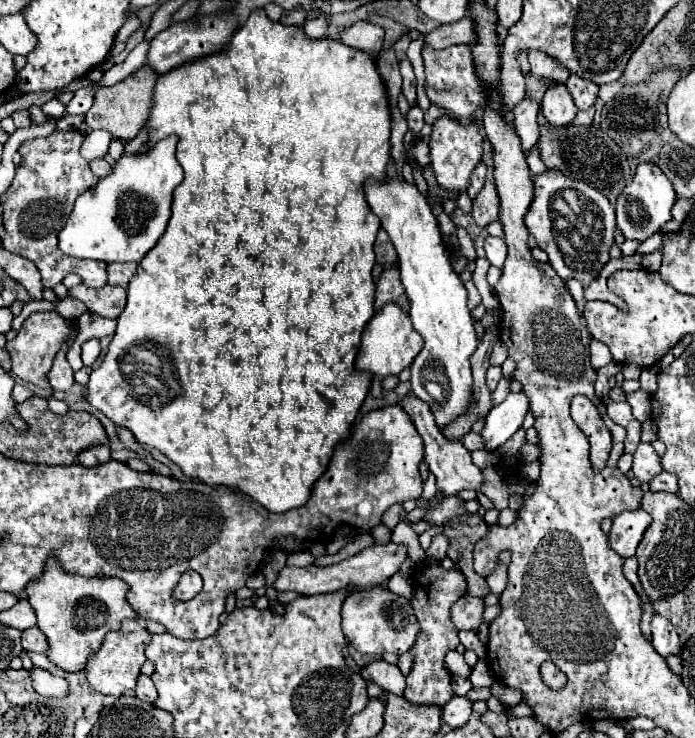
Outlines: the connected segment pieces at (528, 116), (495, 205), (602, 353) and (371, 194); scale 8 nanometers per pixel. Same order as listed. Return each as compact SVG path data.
M526 98L514 110L516 112L514 114L516 116L514 118L514 130L520 138L520 144L522 144L524 152L528 152L540 140L540 130L538 130L538 122L536 122L538 110L540 110L540 106L532 100L526 100Z
M486 182L482 192L472 202L472 218L480 228L486 228L490 222L500 220L500 198L494 182Z
M594 338L590 340L590 354L592 354L592 366L596 370L600 370L602 366L612 362L612 354L610 354L608 346L604 342L600 342L600 340L594 340Z
M396 178L386 184L370 180L366 182L366 200L396 248L402 284L410 302L408 314L414 330L424 338L424 348L410 366L412 390L420 400L430 404L436 424L442 428L442 424L460 416L470 404L470 356L478 348L478 338L466 306L468 292L460 276L452 270L438 222L416 186Z

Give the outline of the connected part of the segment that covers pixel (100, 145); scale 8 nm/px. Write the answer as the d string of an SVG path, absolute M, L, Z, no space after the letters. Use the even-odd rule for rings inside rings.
M92 130L80 148L80 156L88 162L104 158L108 154L108 144L110 144L110 132L106 130Z

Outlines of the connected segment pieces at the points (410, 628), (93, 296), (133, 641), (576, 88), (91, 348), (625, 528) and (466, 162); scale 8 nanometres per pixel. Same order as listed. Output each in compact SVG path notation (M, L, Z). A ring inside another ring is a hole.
M374 586L370 590L354 592L344 600L342 630L344 630L344 636L348 638L348 642L360 654L380 656L384 652L394 652L394 654L408 652L420 632L420 624L406 598L392 594L384 586Z
M80 284L70 290L70 296L82 300L90 312L106 318L118 318L126 306L126 290L118 286L104 286L98 290L92 290Z
M124 620L120 630L106 634L100 650L96 650L86 662L86 678L88 682L102 694L122 696L128 690L134 690L136 680L140 676L140 668L146 662L144 646L150 642L150 632L138 620Z
M570 76L566 80L566 88L568 88L568 92L570 92L580 110L588 110L596 104L598 86L594 82L582 80L580 76Z
M88 340L82 344L82 360L84 360L84 366L92 366L96 362L100 354L100 344L98 340Z
M626 510L612 520L610 544L622 556L630 558L636 554L636 548L648 530L652 518L644 510Z
M438 118L432 130L430 142L430 166L434 170L436 182L448 192L464 192L470 186L470 176L478 162L482 160L482 136L478 134L476 124L462 124L452 118Z

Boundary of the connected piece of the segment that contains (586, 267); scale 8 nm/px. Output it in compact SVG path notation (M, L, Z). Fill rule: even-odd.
M544 170L538 176L532 176L534 182L534 198L524 216L524 224L528 232L536 238L538 248L548 254L550 266L556 274L566 280L580 280L582 286L590 286L600 270L610 260L610 248L614 244L614 206L602 196L596 188L570 180L560 170ZM566 214L576 214L576 220L568 220Z

